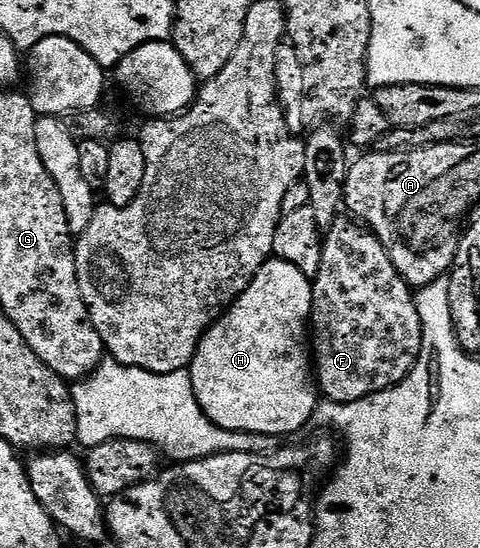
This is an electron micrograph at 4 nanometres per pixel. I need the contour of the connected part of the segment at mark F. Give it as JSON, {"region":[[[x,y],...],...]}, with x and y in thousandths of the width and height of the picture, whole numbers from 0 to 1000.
{"region":[[[704,392],[675,427],[665,495],[648,518],[648,651],[656,661],[658,701],[683,730],[740,735],[823,706],[860,675],[881,626],[865,535],[827,500],[823,480],[815,480],[798,443],[779,425],[725,394]]]}

